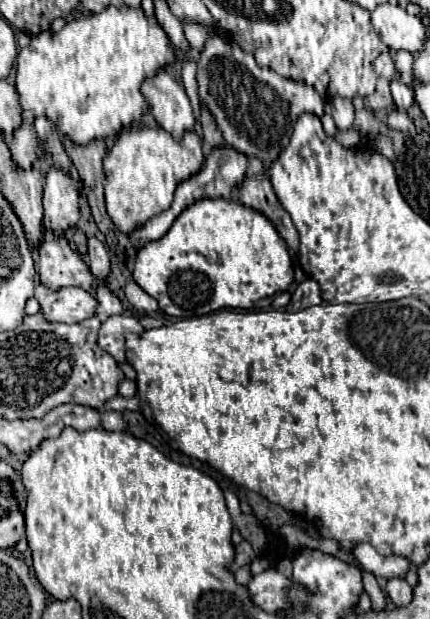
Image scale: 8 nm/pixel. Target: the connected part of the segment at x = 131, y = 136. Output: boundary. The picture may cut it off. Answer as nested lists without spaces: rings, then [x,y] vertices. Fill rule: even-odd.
[[[134,129],[122,131],[104,157],[104,191],[106,191],[106,211],[124,235],[130,235],[134,229],[142,227],[150,217],[166,211],[172,203],[176,185],[186,181],[190,175],[198,173],[204,163],[202,139],[190,131],[182,141],[174,141],[164,129]],[[156,157],[158,157],[158,175],[156,175]]]

